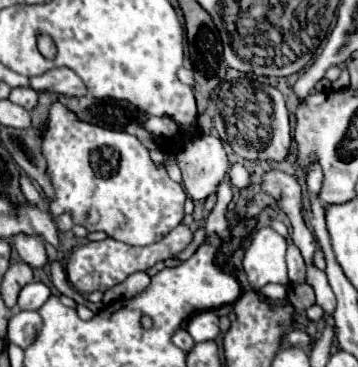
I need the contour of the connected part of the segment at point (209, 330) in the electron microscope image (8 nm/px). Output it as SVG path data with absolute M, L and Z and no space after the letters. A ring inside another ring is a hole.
M214 310L208 312L198 312L194 314L188 324L186 324L188 334L196 340L196 342L206 342L206 340L216 340L220 336L220 328L218 328L218 316Z

